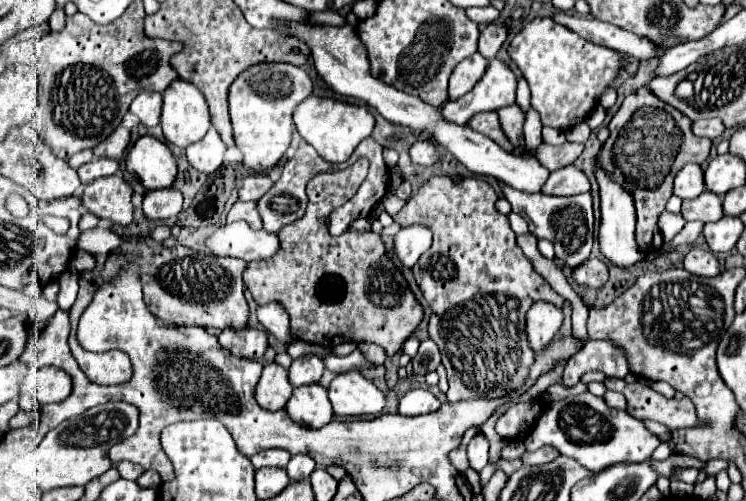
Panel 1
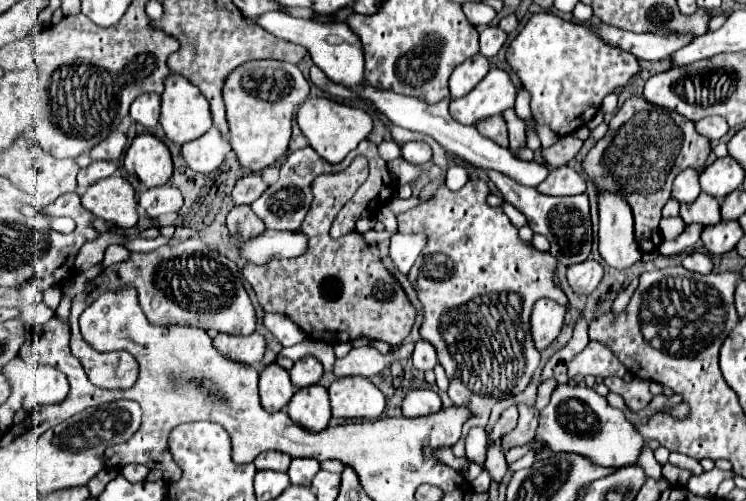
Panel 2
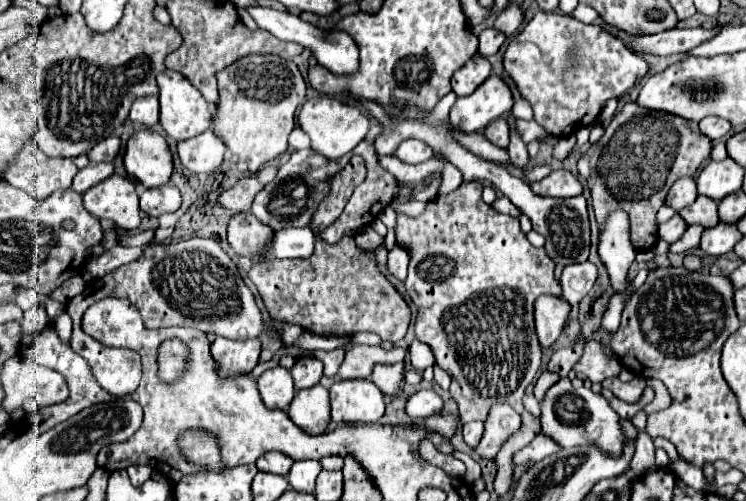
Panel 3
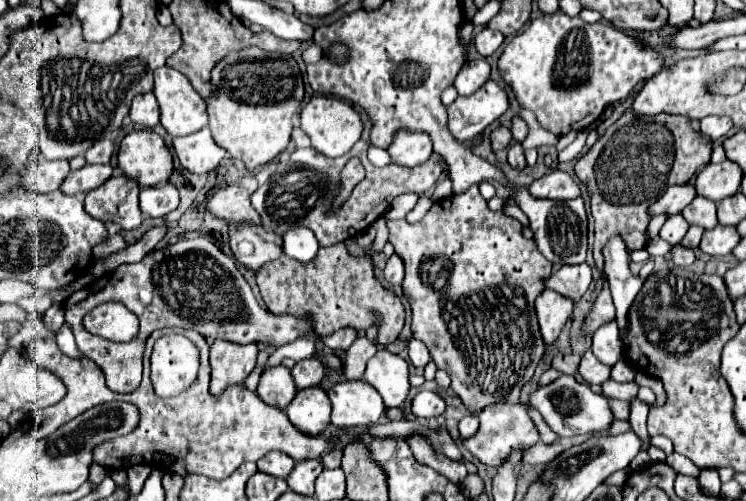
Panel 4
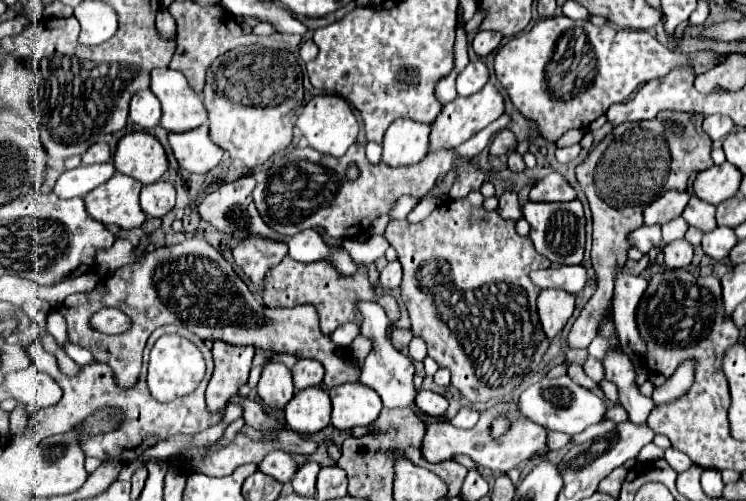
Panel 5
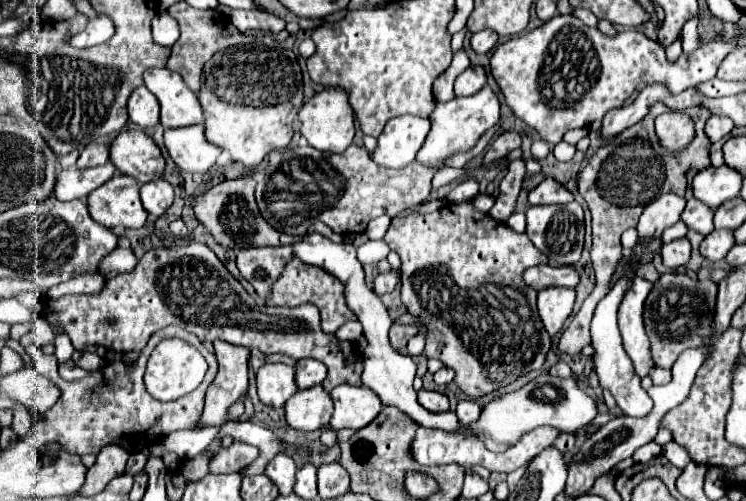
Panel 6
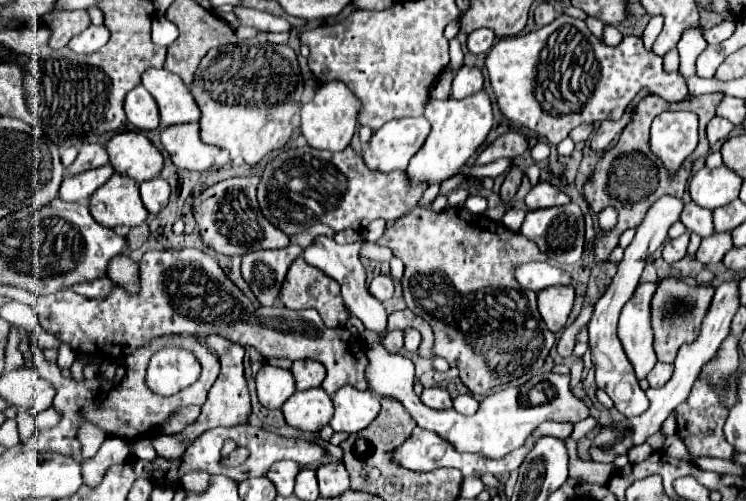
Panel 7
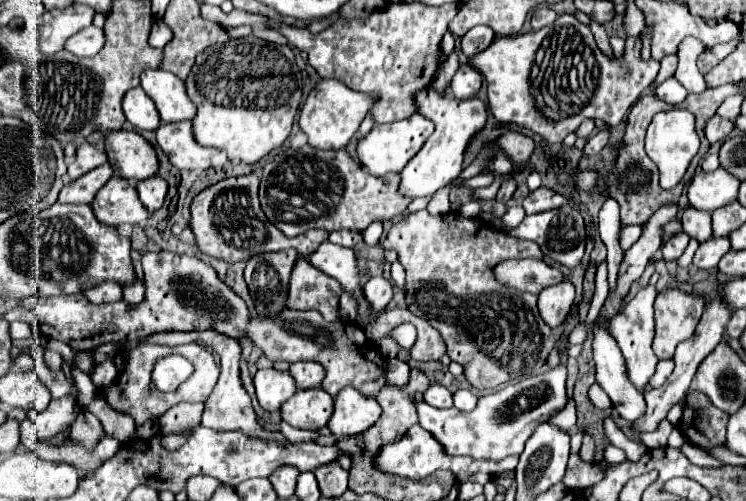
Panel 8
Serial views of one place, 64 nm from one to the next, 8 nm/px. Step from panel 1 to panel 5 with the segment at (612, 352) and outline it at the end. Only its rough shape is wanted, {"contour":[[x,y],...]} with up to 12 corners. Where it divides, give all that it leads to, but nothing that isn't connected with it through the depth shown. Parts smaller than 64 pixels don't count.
{"contour":[[588,356],[583,370],[594,382],[604,379],[601,361]]}

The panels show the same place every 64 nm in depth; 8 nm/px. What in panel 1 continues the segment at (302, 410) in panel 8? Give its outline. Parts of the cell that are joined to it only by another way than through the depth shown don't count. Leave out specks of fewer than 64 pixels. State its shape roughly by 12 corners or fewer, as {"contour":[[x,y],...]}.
{"contour":[[320,384],[294,388],[286,412],[294,422],[322,428],[334,416]]}

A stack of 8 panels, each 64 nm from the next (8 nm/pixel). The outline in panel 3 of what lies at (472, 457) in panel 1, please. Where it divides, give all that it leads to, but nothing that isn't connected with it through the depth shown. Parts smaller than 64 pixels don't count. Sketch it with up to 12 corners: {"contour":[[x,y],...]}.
{"contour":[[482,422],[464,424],[462,434],[474,450],[482,440]]}

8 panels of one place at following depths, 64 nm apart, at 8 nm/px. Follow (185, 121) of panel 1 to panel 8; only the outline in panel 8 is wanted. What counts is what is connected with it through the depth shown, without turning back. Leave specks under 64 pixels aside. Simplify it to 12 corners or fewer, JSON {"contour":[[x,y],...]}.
{"contour":[[162,68],[140,80],[162,122],[196,116],[184,82]]}

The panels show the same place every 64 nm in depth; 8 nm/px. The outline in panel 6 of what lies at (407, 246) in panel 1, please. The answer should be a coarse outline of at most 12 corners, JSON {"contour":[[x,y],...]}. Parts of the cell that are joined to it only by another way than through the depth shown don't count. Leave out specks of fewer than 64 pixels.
{"contour":[[398,270],[378,274],[374,292],[392,292],[400,282]]}

